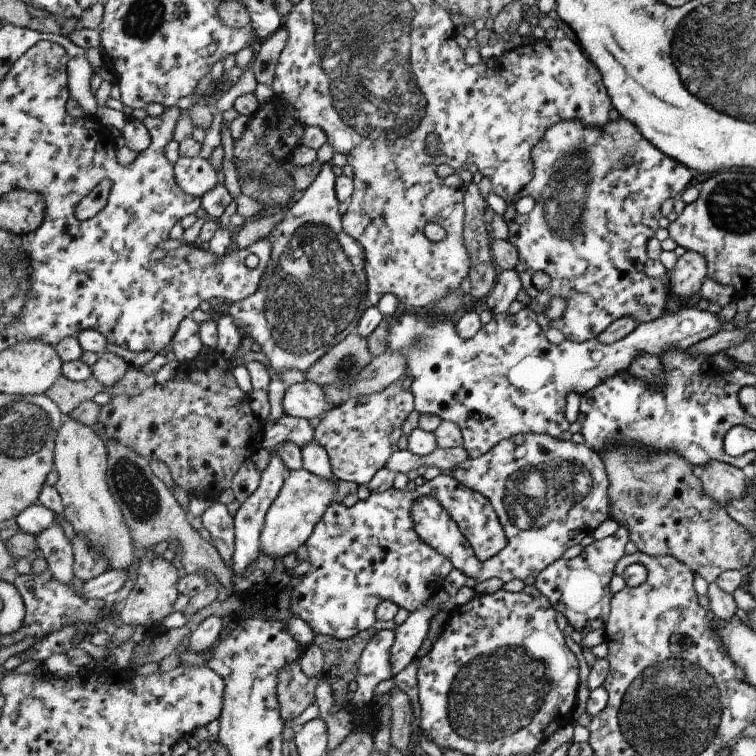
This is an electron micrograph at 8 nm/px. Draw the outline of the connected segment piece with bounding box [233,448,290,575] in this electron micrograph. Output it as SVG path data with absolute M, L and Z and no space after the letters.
M276 448L270 452L268 467L262 474L262 481L259 488L240 506L234 515L236 524L236 549L234 552L234 568L242 575L249 574L254 568L255 559L259 556L259 548L262 548L262 530L266 521L267 513L279 496L281 489L284 487L286 477L290 472L282 455L276 453Z

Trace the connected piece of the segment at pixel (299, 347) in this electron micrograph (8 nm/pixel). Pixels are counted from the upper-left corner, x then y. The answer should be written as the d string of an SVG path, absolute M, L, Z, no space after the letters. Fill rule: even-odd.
M328 162L323 164L315 180L301 193L298 200L293 203L289 209L286 209L285 218L275 226L269 236L267 236L272 242L272 257L270 258L267 268L264 270L265 274L263 275L259 290L246 299L232 303L228 308L228 313L235 319L236 325L239 328L247 326L248 336L252 338L253 342L258 342L262 346L262 352L267 356L277 376L280 376L278 372L281 372L283 368L297 368L299 371L306 374L309 368L311 368L311 365L315 364L322 356L325 356L326 352L329 352L331 348L335 348L339 342L345 340L349 335L357 332L363 315L366 313L366 310L372 306L369 299L369 282L366 273L366 250L356 238L353 238L343 228L343 215L339 214L339 210L341 210L339 204L341 204L341 201L336 194L337 179L338 176L333 174L333 165Z

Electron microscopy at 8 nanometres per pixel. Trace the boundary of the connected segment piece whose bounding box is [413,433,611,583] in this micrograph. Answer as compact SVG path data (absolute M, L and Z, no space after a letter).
M518 434L515 438L511 437L502 440L483 456L477 457L476 459L467 459L463 464L461 464L461 466L459 466L459 468L456 468L454 477L465 486L484 494L493 503L508 540L507 546L502 548L496 555L493 555L493 558L486 561L479 560L479 558L477 558L473 553L473 548L471 548L469 542L465 539L465 536L458 532L458 529L455 526L455 519L451 514L441 508L441 504L439 504L439 501L436 498L431 497L421 497L415 501L413 507L415 530L427 544L434 546L441 554L446 555L452 562L454 568L459 570L466 577L473 578L477 583L485 582L485 580L489 580L489 578L493 578L493 576L500 578L503 582L511 582L511 580L517 580L517 578L519 578L519 580L527 580L529 576L537 578L539 574L544 570L547 570L547 567L550 567L554 562L561 559L563 552L567 552L567 550L569 550L571 546L575 546L575 544L581 544L581 540L583 540L585 536L593 534L593 532L595 532L595 530L597 530L597 528L599 528L607 518L611 518L610 476L607 472L606 464L602 459L602 456L595 449L592 449L589 444L575 443L571 439L560 440L558 437L551 436L550 434Z

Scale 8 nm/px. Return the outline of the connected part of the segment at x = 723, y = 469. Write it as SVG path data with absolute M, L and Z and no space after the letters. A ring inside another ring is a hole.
M717 460L707 461L696 473L702 482L703 492L720 507L725 508L728 500L746 496L746 486L750 481L743 476L741 469Z

